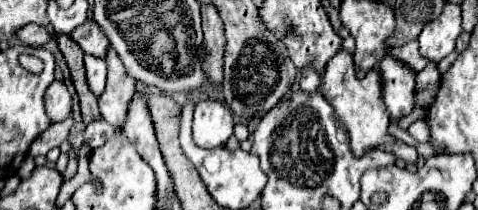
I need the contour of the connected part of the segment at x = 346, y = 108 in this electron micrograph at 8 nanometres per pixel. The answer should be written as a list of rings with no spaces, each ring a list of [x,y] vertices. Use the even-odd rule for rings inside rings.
[[[342,49],[326,65],[326,73],[322,77],[320,91],[326,93],[328,101],[334,105],[334,109],[338,113],[338,119],[346,125],[348,135],[350,135],[350,151],[354,153],[354,157],[362,157],[362,153],[378,147],[378,149],[386,149],[386,151],[394,153],[396,157],[404,159],[406,163],[418,161],[418,151],[414,147],[398,141],[396,137],[392,137],[388,133],[390,113],[388,113],[384,99],[382,99],[380,69],[372,69],[364,79],[356,79],[352,55],[346,49]]]

